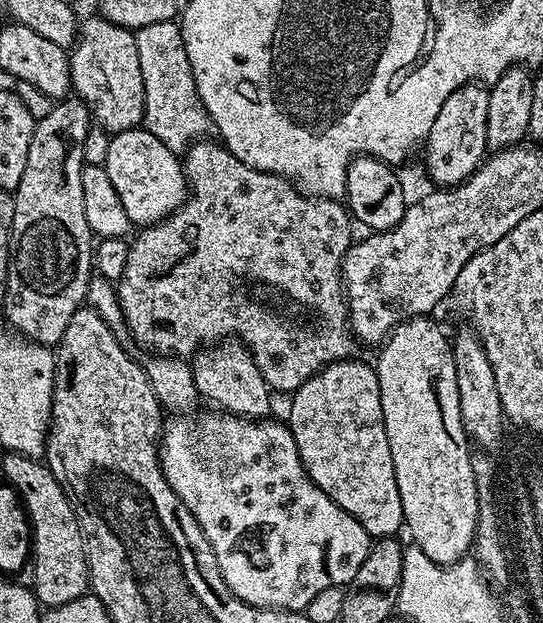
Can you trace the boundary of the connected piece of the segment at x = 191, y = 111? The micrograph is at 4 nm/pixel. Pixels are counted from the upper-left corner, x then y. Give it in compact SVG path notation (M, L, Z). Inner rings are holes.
M174 20L143 26L136 30L135 44L142 80L145 82L144 130L153 133L175 154L182 154L191 144L204 138L204 134L213 127L211 115L205 109L193 81L182 28Z

